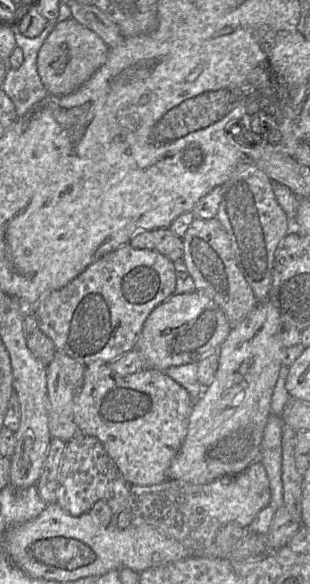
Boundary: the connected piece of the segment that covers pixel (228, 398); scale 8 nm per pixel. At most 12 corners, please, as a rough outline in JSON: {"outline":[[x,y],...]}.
{"outline":[[269,299],[231,327],[168,479],[260,461],[285,349]]}

